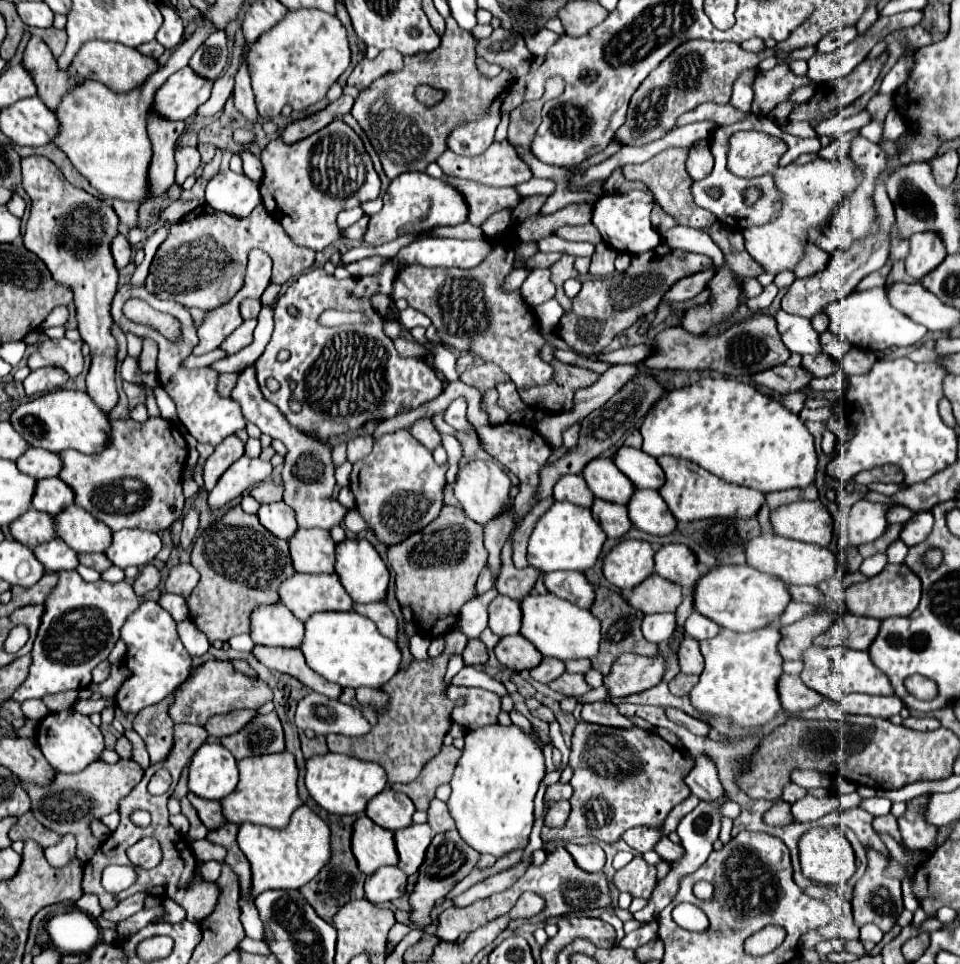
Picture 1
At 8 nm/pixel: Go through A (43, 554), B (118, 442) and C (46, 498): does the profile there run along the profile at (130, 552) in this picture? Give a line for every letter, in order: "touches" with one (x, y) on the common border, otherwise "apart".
A: apart
B: touches (136, 528)
C: apart

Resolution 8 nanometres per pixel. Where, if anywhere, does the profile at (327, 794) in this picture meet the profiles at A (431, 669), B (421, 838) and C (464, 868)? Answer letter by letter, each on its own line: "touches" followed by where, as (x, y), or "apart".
A: touches (364, 760)
B: apart
C: apart

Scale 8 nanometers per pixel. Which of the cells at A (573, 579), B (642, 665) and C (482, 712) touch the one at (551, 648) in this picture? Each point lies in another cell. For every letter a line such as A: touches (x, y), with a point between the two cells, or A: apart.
A: touches (568, 601)
B: apart
C: apart

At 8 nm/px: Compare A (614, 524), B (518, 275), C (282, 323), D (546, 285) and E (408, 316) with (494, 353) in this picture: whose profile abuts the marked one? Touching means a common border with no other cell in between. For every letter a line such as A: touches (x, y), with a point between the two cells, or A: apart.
A: apart
B: touches (505, 279)
C: touches (392, 285)
D: touches (525, 299)
E: touches (421, 312)

